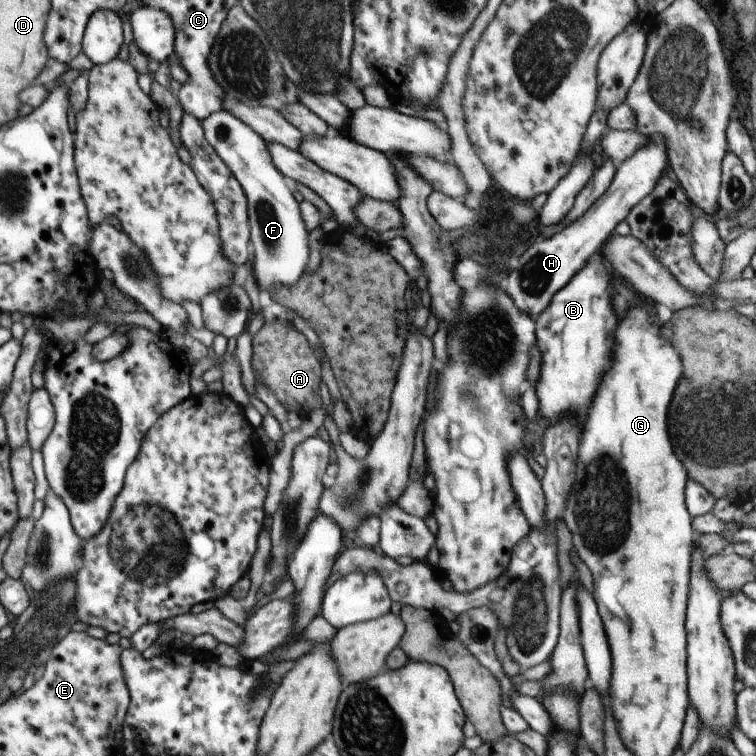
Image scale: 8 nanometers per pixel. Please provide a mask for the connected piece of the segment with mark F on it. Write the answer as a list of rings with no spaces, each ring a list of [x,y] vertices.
[[[221,110],[201,120],[206,140],[216,150],[224,164],[232,171],[247,198],[252,244],[252,272],[258,288],[269,292],[276,286],[290,288],[298,282],[309,262],[308,235],[299,203],[284,182],[284,175],[272,164],[265,140],[244,121]]]

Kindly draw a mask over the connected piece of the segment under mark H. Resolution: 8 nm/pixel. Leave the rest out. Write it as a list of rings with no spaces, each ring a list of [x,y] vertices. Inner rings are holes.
[[[648,135],[648,144],[636,150],[616,169],[614,180],[608,190],[582,214],[578,220],[568,224],[564,230],[535,242],[514,259],[514,266],[504,280],[504,292],[514,300],[520,312],[526,312],[536,320],[551,303],[552,298],[562,290],[574,275],[588,264],[588,261],[602,248],[604,240],[614,232],[614,228],[625,220],[628,213],[654,192],[656,182],[669,173],[666,140],[662,135]]]

